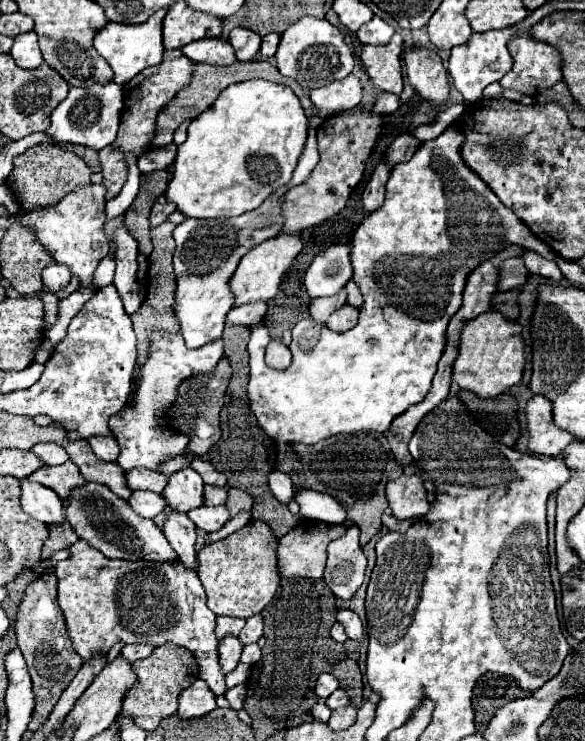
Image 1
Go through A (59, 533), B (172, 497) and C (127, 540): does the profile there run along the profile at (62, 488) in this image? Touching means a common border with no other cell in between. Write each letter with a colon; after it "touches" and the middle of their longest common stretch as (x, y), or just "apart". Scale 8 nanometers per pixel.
A: apart
B: apart
C: touches (74, 487)

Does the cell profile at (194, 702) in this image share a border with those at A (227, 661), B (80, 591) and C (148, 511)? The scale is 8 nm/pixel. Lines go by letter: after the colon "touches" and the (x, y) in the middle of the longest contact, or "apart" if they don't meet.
A: apart
B: touches (207, 685)
C: apart

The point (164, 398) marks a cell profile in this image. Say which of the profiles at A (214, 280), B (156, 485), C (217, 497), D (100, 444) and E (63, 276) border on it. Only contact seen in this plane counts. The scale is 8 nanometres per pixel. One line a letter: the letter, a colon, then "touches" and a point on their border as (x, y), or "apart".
A: touches (197, 347)
B: touches (141, 467)
C: apart
D: touches (118, 447)
E: apart

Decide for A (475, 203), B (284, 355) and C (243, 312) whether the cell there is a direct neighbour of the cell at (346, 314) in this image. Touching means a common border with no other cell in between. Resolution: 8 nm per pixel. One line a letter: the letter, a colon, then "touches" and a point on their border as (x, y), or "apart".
A: touches (355, 325)
B: apart
C: apart

